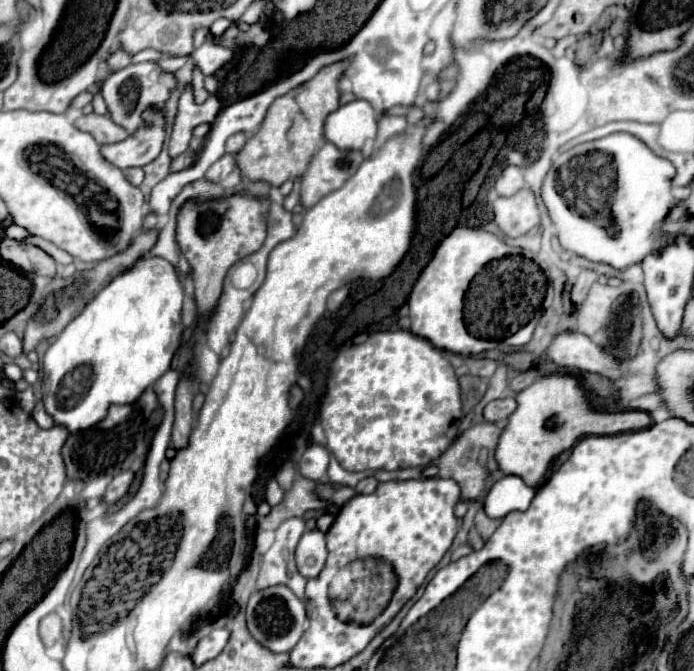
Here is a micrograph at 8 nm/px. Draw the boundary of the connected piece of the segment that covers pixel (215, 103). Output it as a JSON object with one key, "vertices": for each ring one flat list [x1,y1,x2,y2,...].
{"vertices":[[192,87,184,89,184,93,180,97,178,115,174,119,170,145,168,145,168,153,170,153,172,159,176,159,180,153,186,151,186,147,192,139,194,127,200,125,200,123,212,123,218,115,220,107,222,107,222,103,215,95,211,95,206,103,196,105,194,99,192,99]]}

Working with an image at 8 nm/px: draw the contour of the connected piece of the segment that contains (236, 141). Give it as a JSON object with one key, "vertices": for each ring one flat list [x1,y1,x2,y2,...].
{"vertices":[[236,133,236,135,232,135,228,141,226,141,226,153,230,153,230,155,236,155,242,147,244,147,244,143,248,142,248,135,246,133]]}

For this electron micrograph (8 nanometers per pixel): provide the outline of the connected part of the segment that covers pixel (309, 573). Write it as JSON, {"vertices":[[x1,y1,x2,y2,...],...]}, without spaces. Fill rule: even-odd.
{"vertices":[[310,529,302,535,298,547,296,547,296,565,300,575,304,577,316,577,326,561,326,537,318,529]]}

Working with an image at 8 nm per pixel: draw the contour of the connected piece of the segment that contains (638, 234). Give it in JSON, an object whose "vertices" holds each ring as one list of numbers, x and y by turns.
{"vertices":[[612,133,598,139,596,149,612,153,612,161,616,161,616,197,612,199,612,221,608,221,608,225,600,225,598,221,578,221,578,255,624,269,658,249,658,233,668,213,676,205,670,191,674,165,668,159,658,157,646,143,630,133]]}

